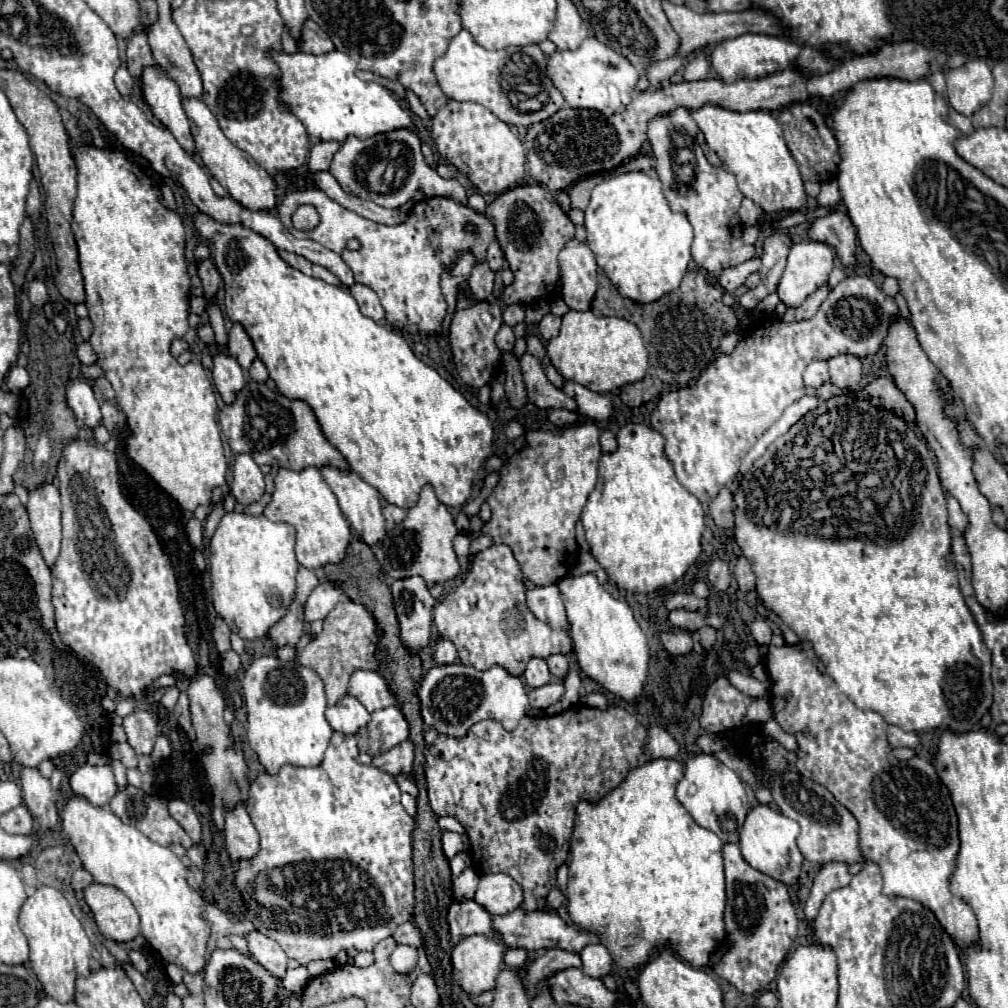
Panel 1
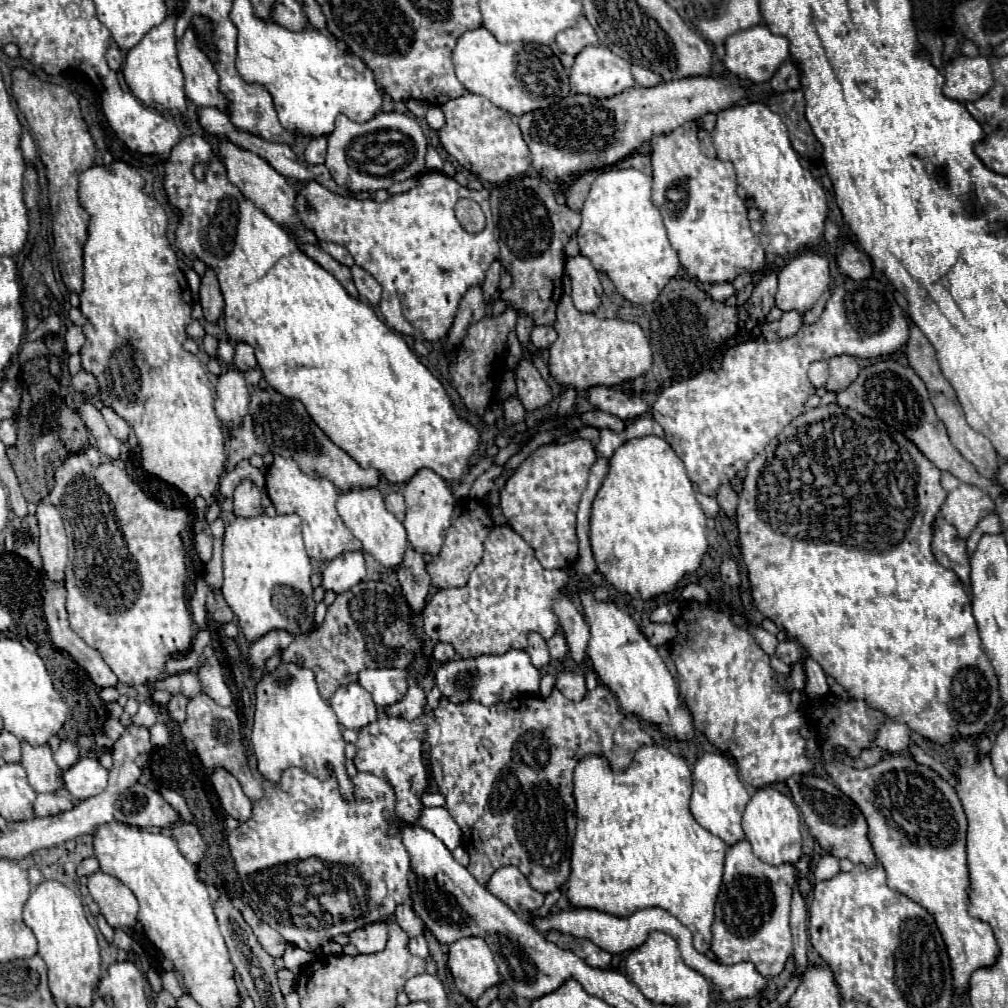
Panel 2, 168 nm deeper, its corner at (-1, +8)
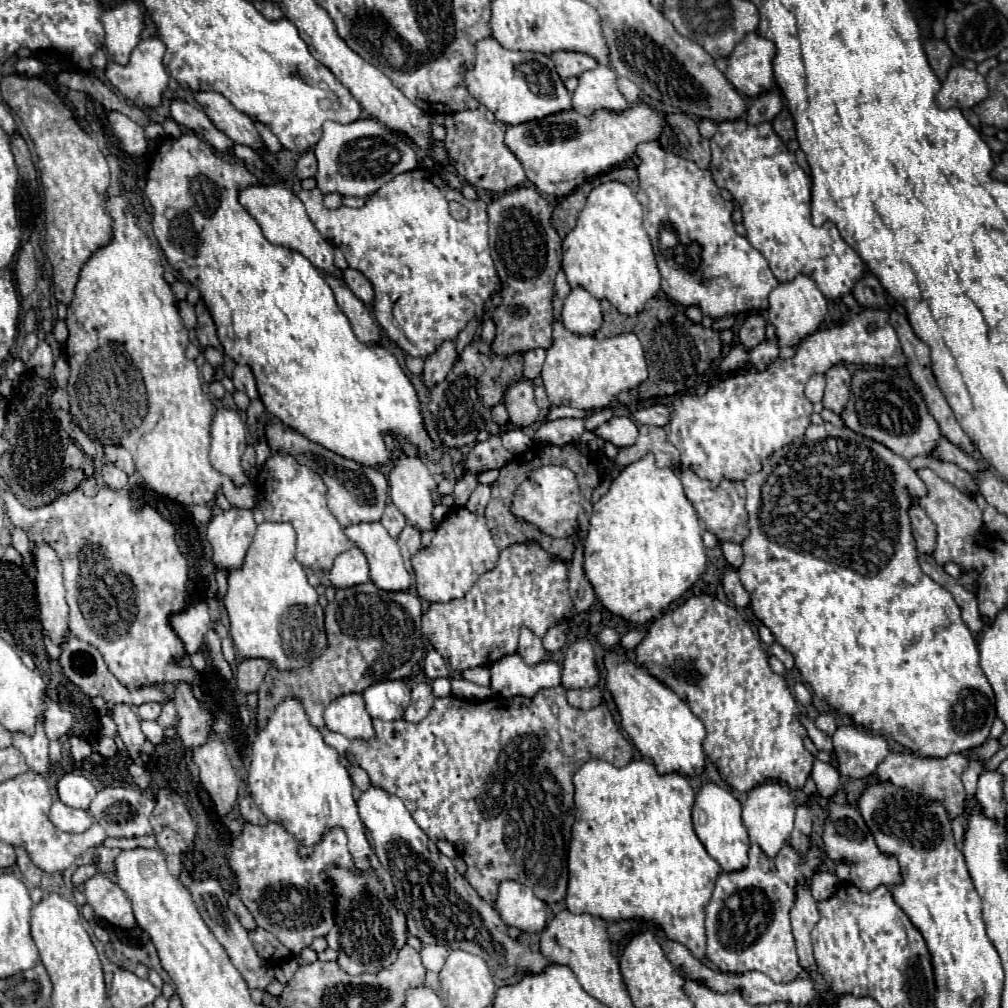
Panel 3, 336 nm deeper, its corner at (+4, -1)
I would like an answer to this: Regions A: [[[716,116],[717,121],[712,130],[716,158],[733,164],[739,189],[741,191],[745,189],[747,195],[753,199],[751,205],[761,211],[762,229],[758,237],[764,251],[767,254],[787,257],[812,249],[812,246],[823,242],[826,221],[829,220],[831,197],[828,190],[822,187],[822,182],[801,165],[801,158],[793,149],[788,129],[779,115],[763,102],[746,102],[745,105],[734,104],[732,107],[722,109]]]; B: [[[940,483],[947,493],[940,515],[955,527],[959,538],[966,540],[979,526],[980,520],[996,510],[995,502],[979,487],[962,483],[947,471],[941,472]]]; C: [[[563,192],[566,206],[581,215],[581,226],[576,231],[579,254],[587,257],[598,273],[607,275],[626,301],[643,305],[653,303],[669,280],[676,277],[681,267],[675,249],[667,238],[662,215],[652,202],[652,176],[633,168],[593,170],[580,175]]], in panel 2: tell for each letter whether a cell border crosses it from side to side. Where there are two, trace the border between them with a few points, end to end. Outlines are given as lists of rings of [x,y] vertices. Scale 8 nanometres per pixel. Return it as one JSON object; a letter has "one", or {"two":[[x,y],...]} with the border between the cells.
{"A":"one","B":"one","C":{"two":[[597,171],[588,191],[580,211]]}}

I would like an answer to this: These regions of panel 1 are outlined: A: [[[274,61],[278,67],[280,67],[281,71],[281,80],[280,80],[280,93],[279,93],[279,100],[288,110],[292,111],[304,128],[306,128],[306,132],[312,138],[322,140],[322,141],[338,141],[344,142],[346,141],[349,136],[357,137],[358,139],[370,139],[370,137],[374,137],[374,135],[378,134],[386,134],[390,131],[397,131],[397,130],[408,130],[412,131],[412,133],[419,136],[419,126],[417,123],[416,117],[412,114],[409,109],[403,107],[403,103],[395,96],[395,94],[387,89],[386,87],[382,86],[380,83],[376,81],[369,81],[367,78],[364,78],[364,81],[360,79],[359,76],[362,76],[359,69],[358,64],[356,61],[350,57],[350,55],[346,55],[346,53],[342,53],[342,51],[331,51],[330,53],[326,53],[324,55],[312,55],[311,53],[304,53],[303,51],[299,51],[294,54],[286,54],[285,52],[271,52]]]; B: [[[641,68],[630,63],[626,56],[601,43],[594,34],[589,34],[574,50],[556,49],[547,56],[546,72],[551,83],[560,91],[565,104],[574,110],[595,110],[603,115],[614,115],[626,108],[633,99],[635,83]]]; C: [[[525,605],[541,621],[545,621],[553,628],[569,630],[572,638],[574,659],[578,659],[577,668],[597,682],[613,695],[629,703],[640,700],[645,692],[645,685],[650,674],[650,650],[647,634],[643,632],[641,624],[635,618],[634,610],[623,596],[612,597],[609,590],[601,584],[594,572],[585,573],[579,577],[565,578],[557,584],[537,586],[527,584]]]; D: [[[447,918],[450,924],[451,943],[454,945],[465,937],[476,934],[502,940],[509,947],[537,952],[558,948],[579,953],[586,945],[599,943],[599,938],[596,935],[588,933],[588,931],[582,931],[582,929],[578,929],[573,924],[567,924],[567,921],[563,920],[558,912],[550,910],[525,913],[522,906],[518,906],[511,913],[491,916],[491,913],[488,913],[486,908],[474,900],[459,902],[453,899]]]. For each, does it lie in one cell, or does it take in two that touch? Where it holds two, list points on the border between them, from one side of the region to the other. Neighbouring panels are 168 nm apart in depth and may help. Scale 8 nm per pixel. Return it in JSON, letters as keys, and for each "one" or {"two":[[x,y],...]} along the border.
{"A":"one","B":"one","C":{"two":[[557,584],[564,607],[569,629]]},"D":{"two":[[490,915],[491,928],[501,939]]}}

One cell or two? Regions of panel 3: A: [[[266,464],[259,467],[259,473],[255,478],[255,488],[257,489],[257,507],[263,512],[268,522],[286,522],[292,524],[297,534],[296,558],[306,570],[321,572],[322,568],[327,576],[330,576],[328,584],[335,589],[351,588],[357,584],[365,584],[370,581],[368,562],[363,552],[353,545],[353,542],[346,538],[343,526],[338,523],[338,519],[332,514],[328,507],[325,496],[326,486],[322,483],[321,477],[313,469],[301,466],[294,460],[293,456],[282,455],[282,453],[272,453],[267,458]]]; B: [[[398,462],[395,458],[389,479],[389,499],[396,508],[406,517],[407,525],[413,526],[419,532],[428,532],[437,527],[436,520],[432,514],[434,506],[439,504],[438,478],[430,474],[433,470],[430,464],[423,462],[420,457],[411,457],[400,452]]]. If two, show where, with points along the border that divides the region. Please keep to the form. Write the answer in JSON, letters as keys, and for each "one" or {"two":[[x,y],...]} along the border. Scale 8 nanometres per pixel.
{"A":{"two":[[353,545],[343,551],[332,562],[331,567],[326,572]]},"B":"one"}

